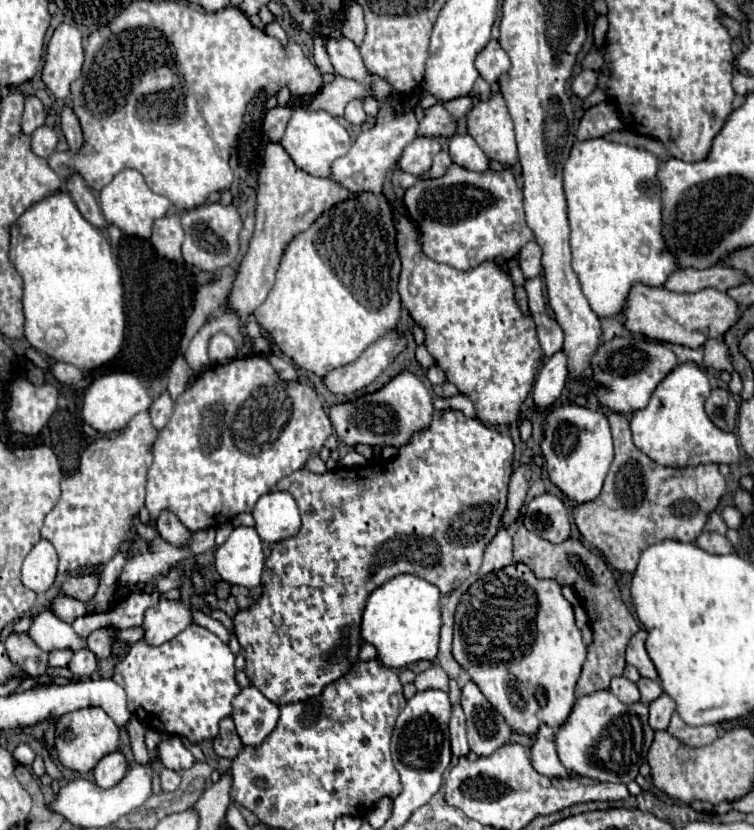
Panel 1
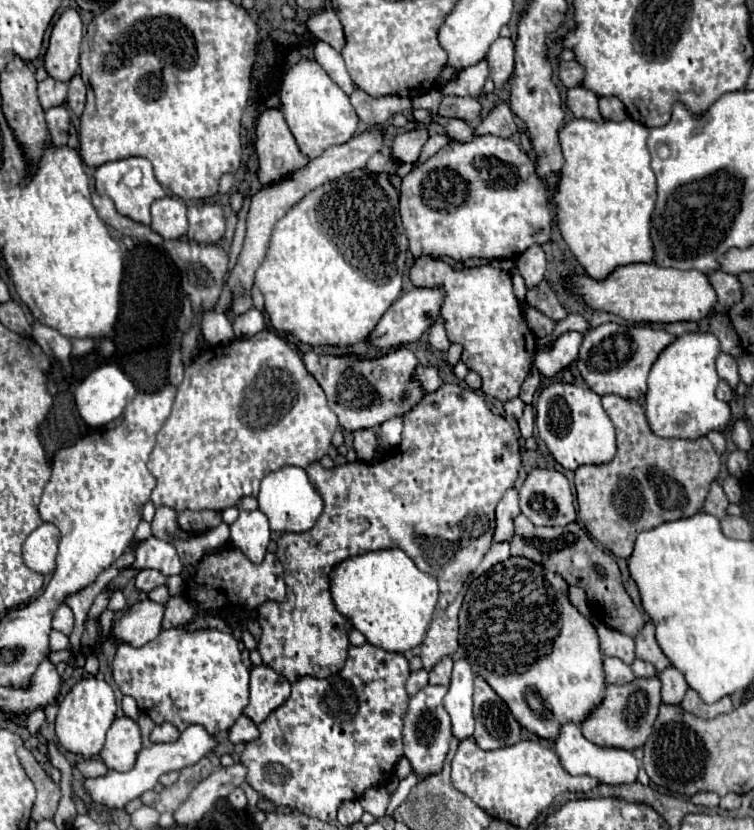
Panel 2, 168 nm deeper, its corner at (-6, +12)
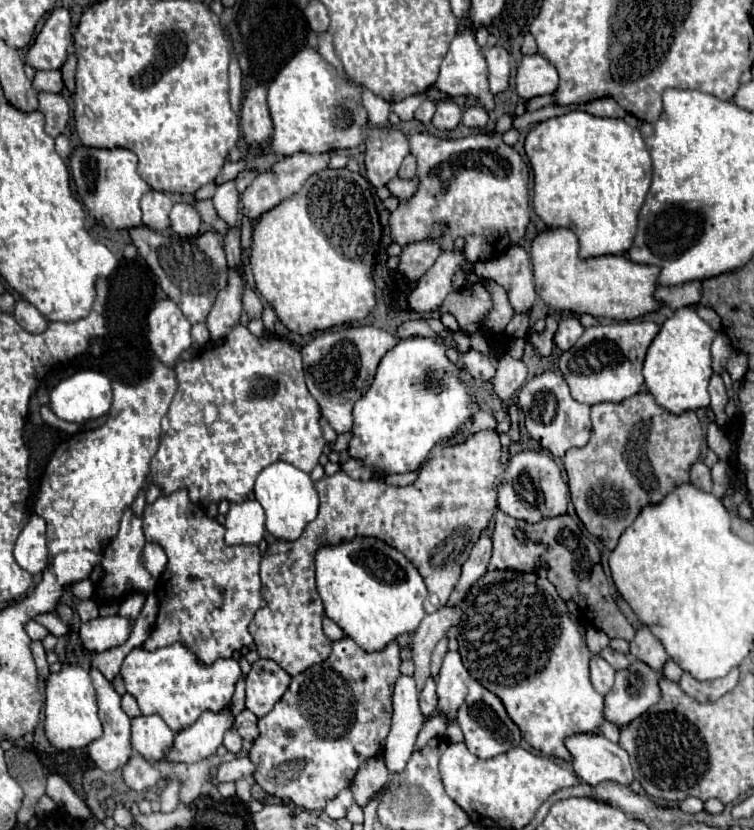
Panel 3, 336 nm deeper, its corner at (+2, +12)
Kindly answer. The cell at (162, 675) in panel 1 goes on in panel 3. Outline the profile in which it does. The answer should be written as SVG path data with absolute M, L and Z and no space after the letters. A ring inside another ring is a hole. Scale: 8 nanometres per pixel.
M170 644L158 650L134 648L122 662L120 676L126 692L138 700L144 716L158 714L172 732L188 728L202 712L222 712L234 694L234 686L242 676L234 658L218 658L212 664L202 664L194 650L186 644Z

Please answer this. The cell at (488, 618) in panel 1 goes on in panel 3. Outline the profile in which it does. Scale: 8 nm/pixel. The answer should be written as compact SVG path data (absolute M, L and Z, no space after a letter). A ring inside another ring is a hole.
M488 570L470 588L464 602L468 610L462 614L456 636L462 664L474 680L502 700L508 716L522 730L522 738L534 750L568 760L564 738L576 732L598 732L604 722L604 696L590 684L588 662L592 654L566 602L536 572L514 570ZM486 604L508 608L512 612L508 624L498 624L494 614L478 622L482 620L480 610L488 608Z

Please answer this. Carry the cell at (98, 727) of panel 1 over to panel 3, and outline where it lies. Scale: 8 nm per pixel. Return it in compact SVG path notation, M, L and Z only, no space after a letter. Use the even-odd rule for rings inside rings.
M64 664L58 674L50 674L46 680L46 718L44 732L50 744L58 750L86 748L98 736L102 736L102 722L98 718L98 698L92 678L82 666Z

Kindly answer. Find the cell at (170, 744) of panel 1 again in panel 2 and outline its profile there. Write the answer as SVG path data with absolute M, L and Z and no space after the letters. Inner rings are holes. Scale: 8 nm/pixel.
M164 722L164 724L154 726L154 730L150 732L150 742L154 742L154 744L174 742L174 740L178 740L178 736L180 736L180 732L170 722Z

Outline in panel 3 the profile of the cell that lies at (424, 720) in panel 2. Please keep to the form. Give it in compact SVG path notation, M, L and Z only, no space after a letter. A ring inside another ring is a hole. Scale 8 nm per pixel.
M430 678L420 692L420 712L422 716L430 716L434 714L434 710L436 710L436 684Z

